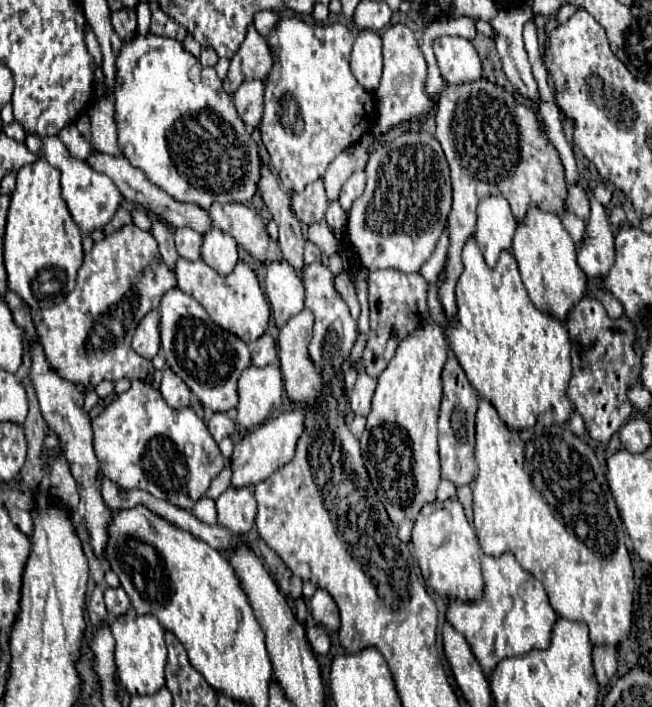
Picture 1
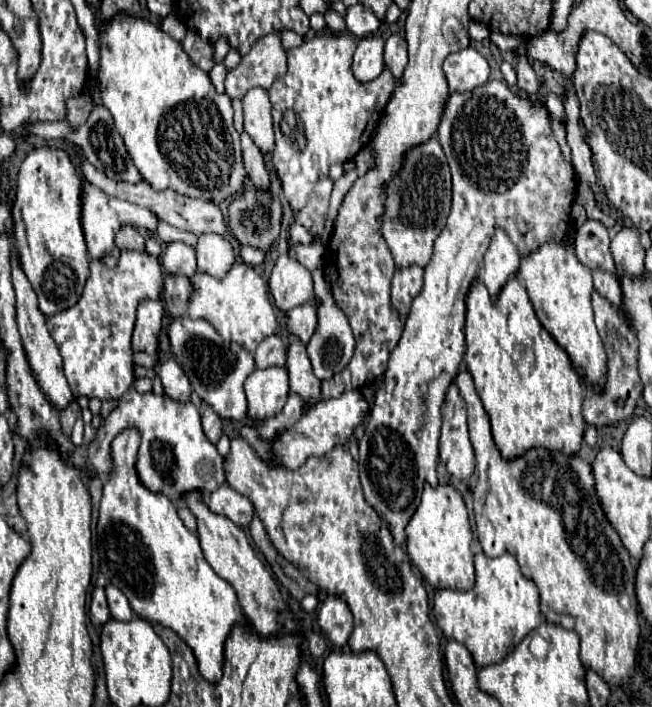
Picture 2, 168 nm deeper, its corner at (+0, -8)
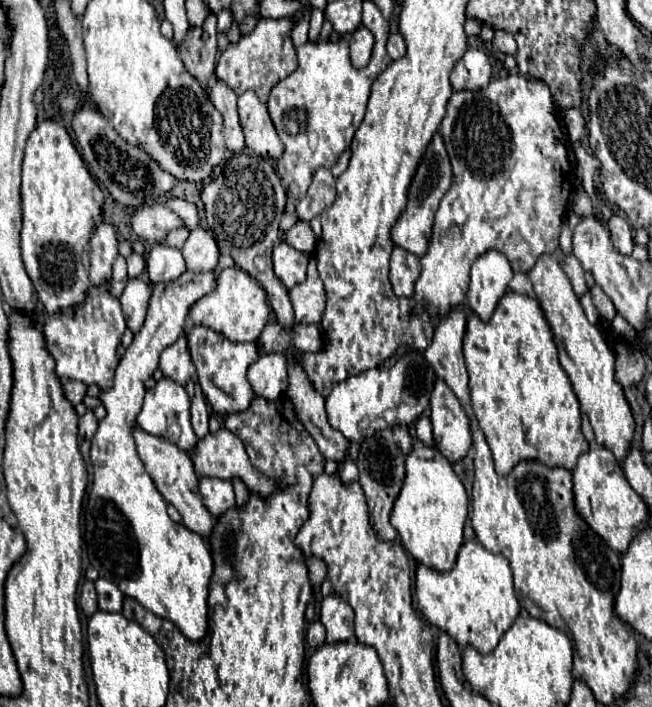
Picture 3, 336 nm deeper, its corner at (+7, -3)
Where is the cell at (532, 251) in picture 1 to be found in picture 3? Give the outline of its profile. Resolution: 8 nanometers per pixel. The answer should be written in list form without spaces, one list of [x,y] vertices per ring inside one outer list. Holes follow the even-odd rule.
[[[543,254],[535,268],[529,272],[529,278],[533,282],[533,290],[537,294],[537,300],[551,324],[555,344],[559,348],[559,360],[563,370],[567,372],[573,390],[579,398],[581,410],[589,416],[593,432],[595,432],[595,442],[599,446],[609,448],[619,464],[623,464],[623,456],[631,452],[631,442],[635,434],[635,420],[629,408],[629,402],[623,394],[621,384],[615,380],[615,356],[609,350],[607,342],[599,334],[597,326],[593,326],[587,318],[585,312],[579,304],[579,298],[575,296],[571,282],[567,274],[561,268],[561,262],[557,256]]]

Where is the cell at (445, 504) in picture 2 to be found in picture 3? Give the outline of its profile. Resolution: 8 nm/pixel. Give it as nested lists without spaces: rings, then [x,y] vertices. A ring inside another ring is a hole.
[[[409,426],[409,432],[413,438],[413,448],[405,460],[405,480],[393,504],[391,524],[399,532],[407,552],[419,564],[441,572],[451,570],[463,544],[463,526],[469,512],[469,498],[451,462],[435,446],[423,444],[417,438],[413,426]]]

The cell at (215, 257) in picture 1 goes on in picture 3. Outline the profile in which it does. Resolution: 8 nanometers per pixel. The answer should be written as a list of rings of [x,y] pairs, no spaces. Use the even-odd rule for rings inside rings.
[[[201,226],[189,232],[189,238],[185,240],[181,252],[185,258],[187,270],[191,272],[209,272],[217,266],[217,260],[219,260],[219,248],[215,238]]]

